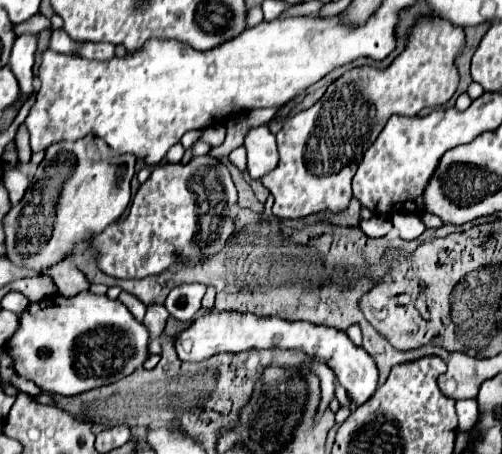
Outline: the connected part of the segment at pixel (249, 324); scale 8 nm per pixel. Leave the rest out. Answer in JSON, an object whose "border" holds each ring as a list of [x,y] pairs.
{"border":[[[209,310],[197,316],[189,328],[175,338],[175,348],[181,360],[199,362],[211,358],[217,352],[243,352],[251,348],[281,348],[281,350],[303,350],[329,364],[337,374],[339,384],[349,392],[355,404],[363,404],[371,398],[377,388],[377,366],[361,346],[355,346],[351,338],[331,326],[317,326],[305,320],[283,320],[277,316],[257,316],[249,312],[217,312]]]}

